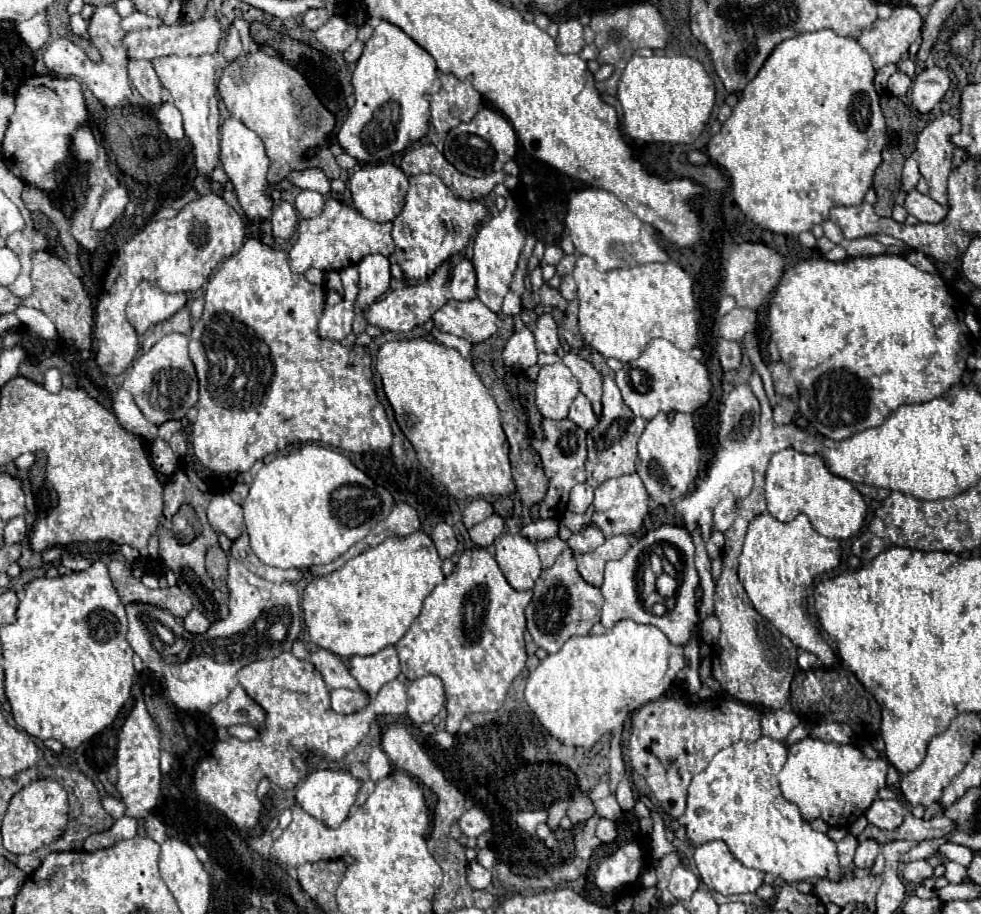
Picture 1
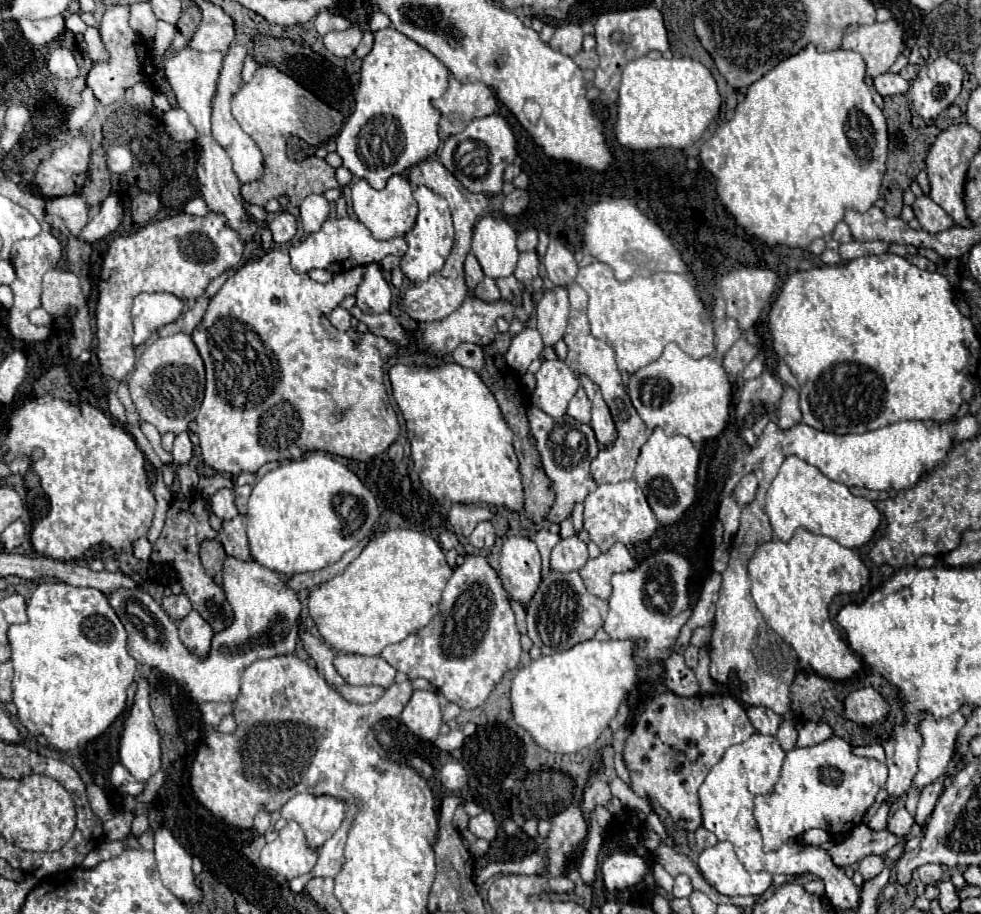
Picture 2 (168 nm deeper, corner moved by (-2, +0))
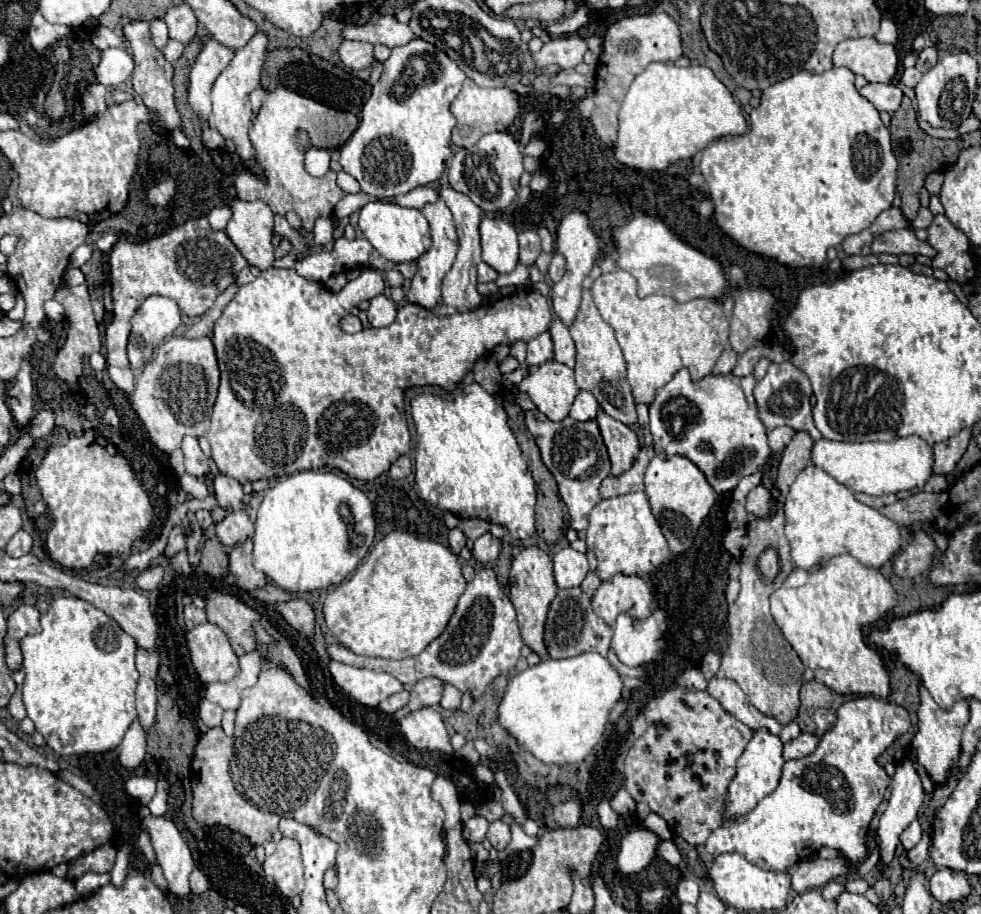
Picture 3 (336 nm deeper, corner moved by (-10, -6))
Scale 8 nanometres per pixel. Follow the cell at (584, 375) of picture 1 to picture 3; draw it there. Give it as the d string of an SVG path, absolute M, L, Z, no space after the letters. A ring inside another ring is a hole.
M604 410L598 412L596 416L604 444L608 448L610 454L610 462L612 462L612 474L620 476L622 472L626 472L626 468L630 468L630 464L634 464L638 452L640 452L640 440L634 428L616 422L614 418L610 418L608 414L604 414Z

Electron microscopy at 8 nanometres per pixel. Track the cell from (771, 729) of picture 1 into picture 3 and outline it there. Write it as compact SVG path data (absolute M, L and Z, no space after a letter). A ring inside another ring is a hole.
M714 676L708 682L708 690L712 686L712 696L722 704L722 708L732 714L734 718L738 718L742 724L750 726L752 730L756 728L768 728L772 734L780 734L780 722L776 718L764 716L762 712L758 712L746 698L746 694L738 688L738 684L734 680L728 678L718 678Z

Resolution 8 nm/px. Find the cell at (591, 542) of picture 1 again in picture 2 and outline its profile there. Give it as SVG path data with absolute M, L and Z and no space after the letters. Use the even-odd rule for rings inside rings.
M572 536L572 538L560 540L554 546L550 568L558 572L572 572L572 570L580 570L586 564L586 560L588 560L586 542L582 542L578 536Z

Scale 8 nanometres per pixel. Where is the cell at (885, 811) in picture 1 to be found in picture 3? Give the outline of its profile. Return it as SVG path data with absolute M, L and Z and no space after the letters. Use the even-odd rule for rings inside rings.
M914 820L904 832L902 832L902 846L904 846L904 850L910 850L910 848L914 848L916 844L918 844L918 840L922 838L922 828L920 828L920 822L918 820Z

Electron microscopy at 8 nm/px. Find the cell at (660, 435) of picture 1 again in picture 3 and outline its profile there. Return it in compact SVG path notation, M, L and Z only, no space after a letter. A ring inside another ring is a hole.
M658 452L650 460L650 464L646 468L644 484L646 484L644 492L652 504L652 512L662 528L662 534L668 540L670 550L676 556L688 552L694 542L694 536L698 534L698 528L702 526L704 518L708 516L710 508L716 502L716 492L712 490L712 486L704 478L704 474L688 458L684 458L684 456L666 458L662 452Z

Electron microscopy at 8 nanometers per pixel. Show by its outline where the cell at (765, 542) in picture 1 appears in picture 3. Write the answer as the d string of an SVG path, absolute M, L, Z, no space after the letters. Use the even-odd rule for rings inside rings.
M842 554L832 558L818 572L796 568L770 598L772 616L784 638L796 650L806 668L814 672L818 682L824 682L838 694L874 694L890 696L890 672L878 648L868 644L864 626L886 618L898 604L898 594L892 584L874 568L866 568L854 556Z

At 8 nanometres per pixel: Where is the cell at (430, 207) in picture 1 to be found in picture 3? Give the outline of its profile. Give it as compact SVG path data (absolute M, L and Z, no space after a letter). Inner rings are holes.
M438 200L434 204L426 204L422 208L422 214L424 218L428 220L430 224L430 234L432 234L432 246L430 250L418 260L418 272L416 276L412 278L412 284L410 284L410 290L406 292L406 300L410 304L416 304L416 306L422 306L422 308L434 308L438 306L438 300L440 300L440 286L442 286L442 278L446 276L446 272L450 270L454 258L456 258L456 252L458 252L458 236L456 236L456 228L454 228L454 218L452 218L452 212L448 210L448 206Z

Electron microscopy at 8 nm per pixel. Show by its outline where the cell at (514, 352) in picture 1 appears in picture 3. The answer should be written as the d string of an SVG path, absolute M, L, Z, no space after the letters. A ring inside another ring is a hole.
M548 332L540 334L538 338L528 342L528 366L540 366L544 362L552 360L552 338Z

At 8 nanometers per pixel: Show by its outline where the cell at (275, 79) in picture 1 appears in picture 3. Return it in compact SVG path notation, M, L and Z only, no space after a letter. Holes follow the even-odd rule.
M276 88L270 92L250 128L250 142L256 150L256 160L264 170L262 178L238 178L236 192L240 200L264 200L274 214L284 216L294 210L302 218L302 228L312 232L318 216L330 216L336 202L344 192L336 184L336 174L328 172L324 178L312 178L304 172L304 154L298 150L296 132L306 130L312 146L316 148L340 148L358 128L358 118L352 112L336 110L304 98L288 88Z

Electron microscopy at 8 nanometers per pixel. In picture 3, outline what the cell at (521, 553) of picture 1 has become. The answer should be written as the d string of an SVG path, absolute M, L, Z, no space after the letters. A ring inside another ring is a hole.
M538 546L524 548L512 562L508 586L510 586L510 602L516 608L524 644L532 652L536 652L540 658L546 658L548 652L546 652L546 644L544 644L544 622L546 622L550 602L554 600L554 596L558 592L558 586L556 586L554 574L552 574L552 558Z

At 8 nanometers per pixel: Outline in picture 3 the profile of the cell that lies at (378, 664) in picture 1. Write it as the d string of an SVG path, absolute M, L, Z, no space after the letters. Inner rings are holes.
M330 662L330 674L334 682L356 702L376 708L388 696L400 692L404 686L386 672L374 672L366 668L352 668L342 662Z

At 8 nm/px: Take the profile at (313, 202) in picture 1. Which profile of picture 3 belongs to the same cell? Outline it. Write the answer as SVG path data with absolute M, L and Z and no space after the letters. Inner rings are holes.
M328 216L328 218L318 218L318 220L316 220L316 226L314 226L314 242L316 242L318 246L330 244L330 242L332 242L332 232L334 232L334 228L332 228L332 218L330 218L330 216Z

